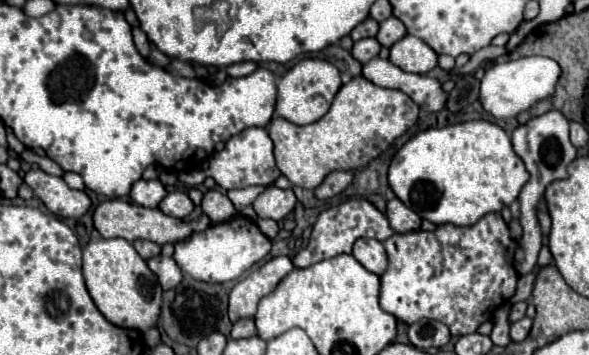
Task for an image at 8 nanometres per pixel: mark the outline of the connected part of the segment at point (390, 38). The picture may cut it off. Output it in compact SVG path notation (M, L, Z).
M390 17L390 19L384 19L380 23L380 29L376 33L376 41L384 47L392 47L398 39L402 39L406 35L406 27L402 21L398 21L396 17Z

